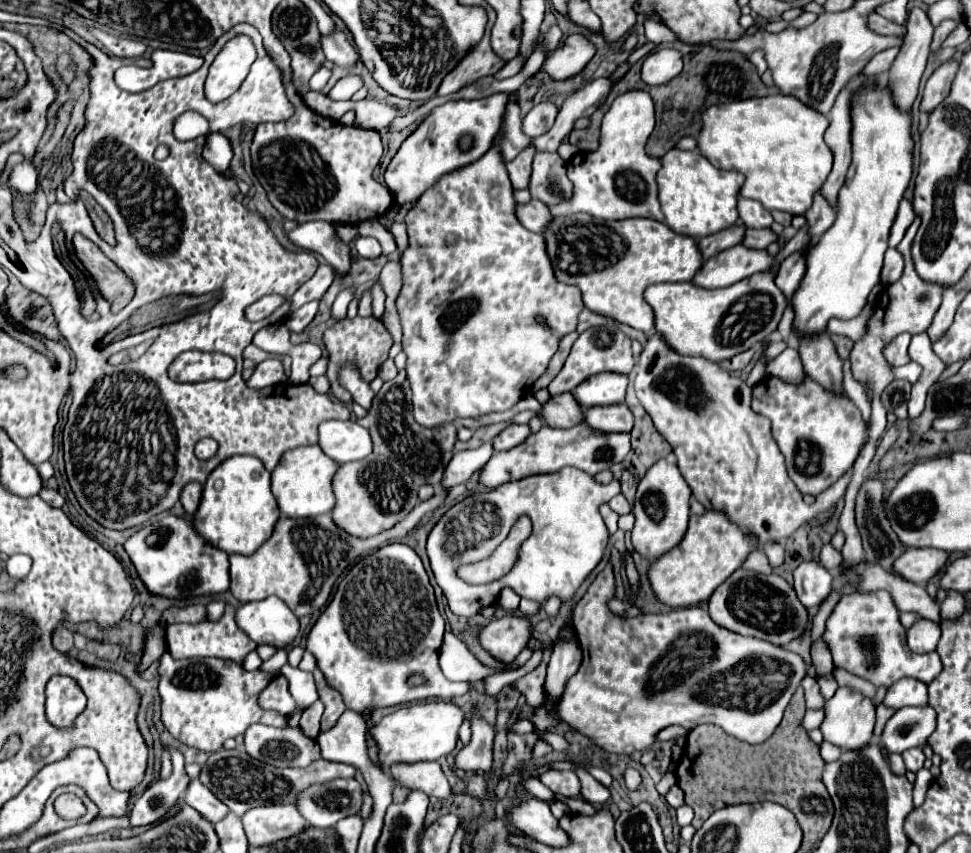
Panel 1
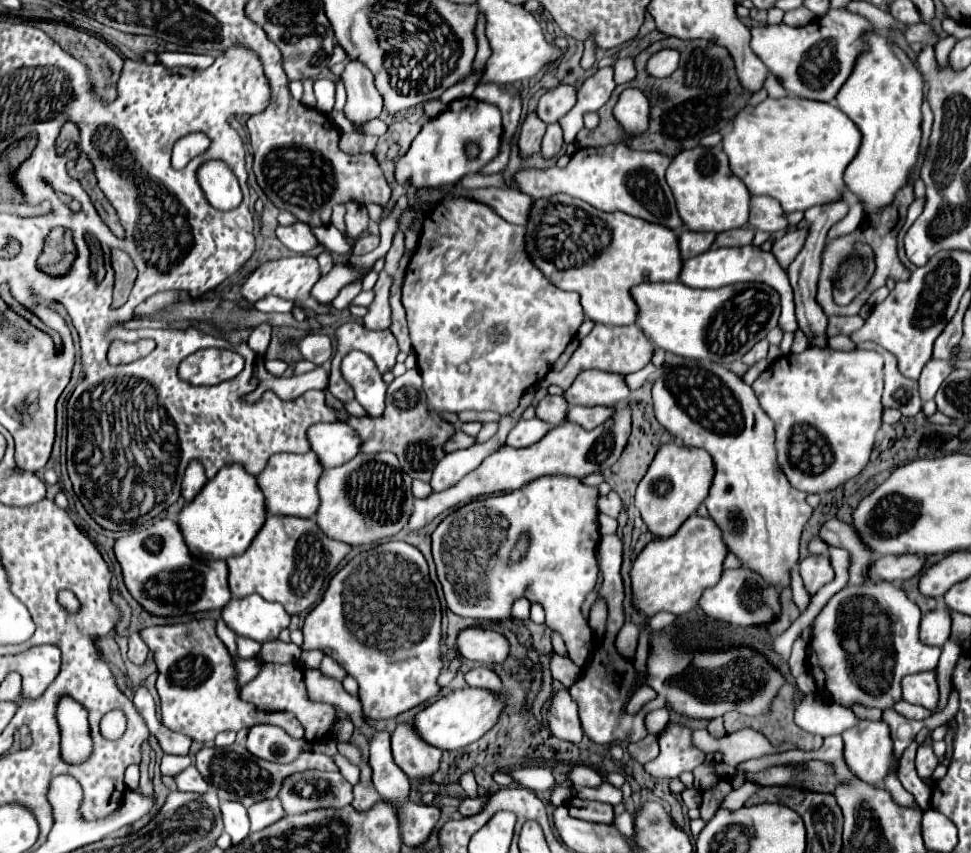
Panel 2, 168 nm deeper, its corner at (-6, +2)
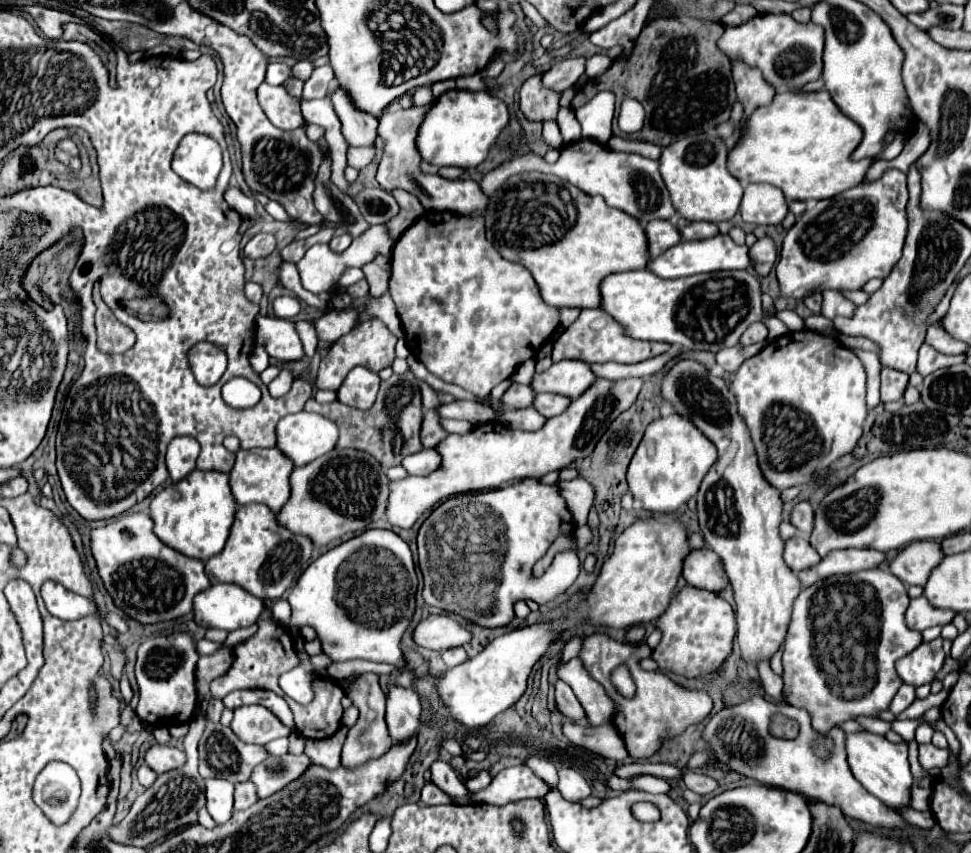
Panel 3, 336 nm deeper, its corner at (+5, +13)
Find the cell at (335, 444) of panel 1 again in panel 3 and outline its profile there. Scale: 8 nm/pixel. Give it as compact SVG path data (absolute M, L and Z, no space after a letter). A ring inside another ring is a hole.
M312 412L288 414L278 422L278 448L294 462L294 466L306 466L312 460L328 454L336 448L338 426Z

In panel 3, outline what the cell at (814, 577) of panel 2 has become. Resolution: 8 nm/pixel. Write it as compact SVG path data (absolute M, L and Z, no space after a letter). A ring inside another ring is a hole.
M794 536L794 538L790 538L790 540L786 542L784 560L786 560L786 564L790 566L790 570L798 574L798 572L806 570L808 566L818 564L822 558L820 558L820 554L810 546L808 540Z

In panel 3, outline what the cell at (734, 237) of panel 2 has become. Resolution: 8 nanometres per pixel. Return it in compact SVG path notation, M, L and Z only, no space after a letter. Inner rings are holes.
M680 218L676 226L684 240L702 240L702 238L712 238L714 234L718 234L718 226L712 222L688 222Z

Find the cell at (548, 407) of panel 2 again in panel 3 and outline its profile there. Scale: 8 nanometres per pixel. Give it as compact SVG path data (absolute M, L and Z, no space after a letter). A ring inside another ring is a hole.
M512 384L502 396L502 402L506 408L530 408L534 404L534 390L532 386Z

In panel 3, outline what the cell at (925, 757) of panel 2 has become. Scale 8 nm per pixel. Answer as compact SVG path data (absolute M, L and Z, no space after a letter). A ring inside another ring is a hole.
M920 744L918 746L920 754L918 754L918 762L924 770L930 768L942 768L948 762L948 750L940 750L934 744Z

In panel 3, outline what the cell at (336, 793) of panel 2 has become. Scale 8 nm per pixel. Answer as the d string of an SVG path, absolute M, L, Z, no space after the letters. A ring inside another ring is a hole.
M306 754L270 756L254 768L250 780L256 784L258 796L268 798L270 794L276 794L278 790L286 788L290 782L298 780L310 766L312 766L312 760Z

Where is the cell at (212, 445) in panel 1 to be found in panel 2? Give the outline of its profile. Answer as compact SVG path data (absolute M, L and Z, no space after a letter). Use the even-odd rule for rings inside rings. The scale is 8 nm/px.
M227 465L221 469L199 495L189 501L177 515L177 525L181 529L183 541L191 555L197 559L229 559L245 553L257 529L261 529L265 521L265 505L261 499L261 491L257 489L255 475L245 473L241 465Z

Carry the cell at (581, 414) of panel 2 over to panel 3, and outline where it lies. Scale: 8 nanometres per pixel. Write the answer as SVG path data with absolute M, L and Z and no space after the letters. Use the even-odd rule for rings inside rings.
M536 394L534 400L534 408L544 416L544 418L552 418L558 416L566 410L566 406L570 406L570 398L562 398L558 394Z

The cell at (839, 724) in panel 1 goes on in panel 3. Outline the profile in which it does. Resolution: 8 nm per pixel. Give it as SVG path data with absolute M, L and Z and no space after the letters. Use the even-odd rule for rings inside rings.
M868 730L846 734L846 760L852 768L854 778L878 800L882 800L888 808L906 806L910 802L910 786L914 782L910 764L908 764L908 746L892 744L880 734L872 734Z

